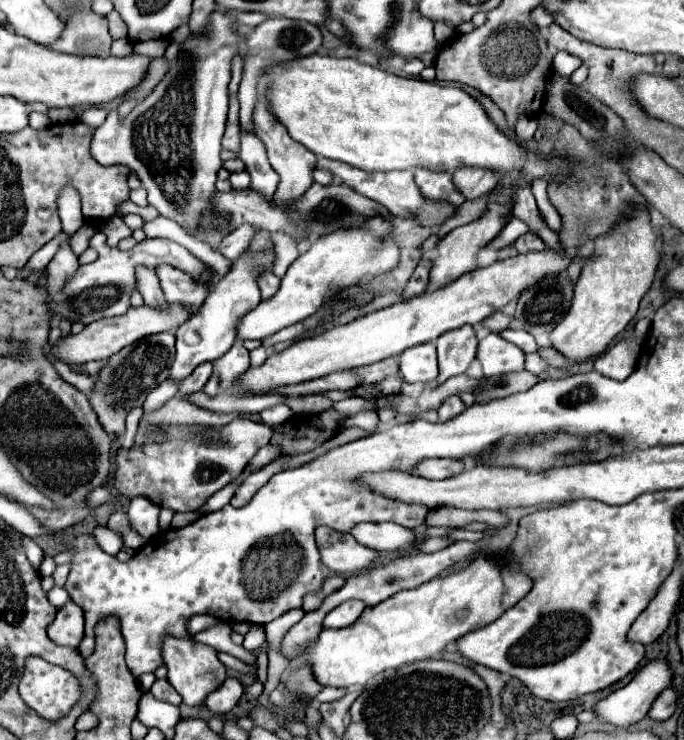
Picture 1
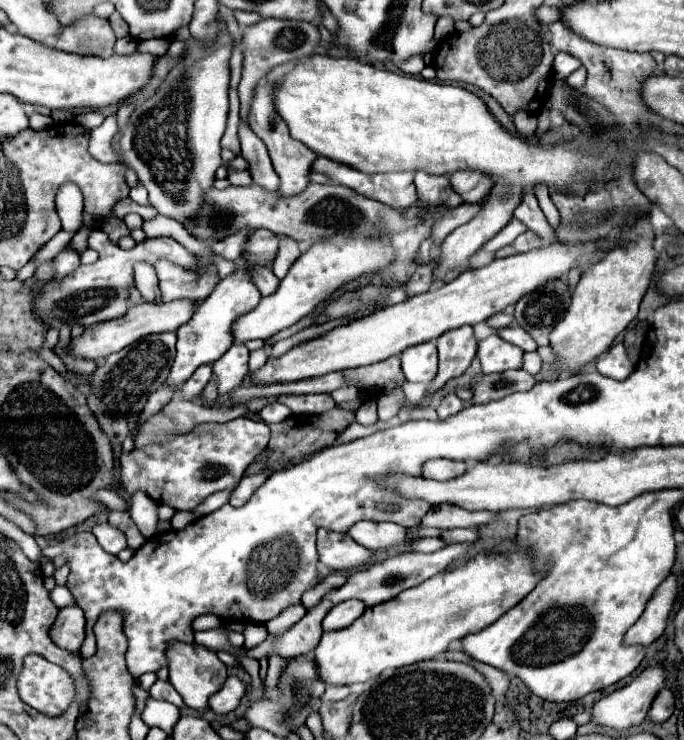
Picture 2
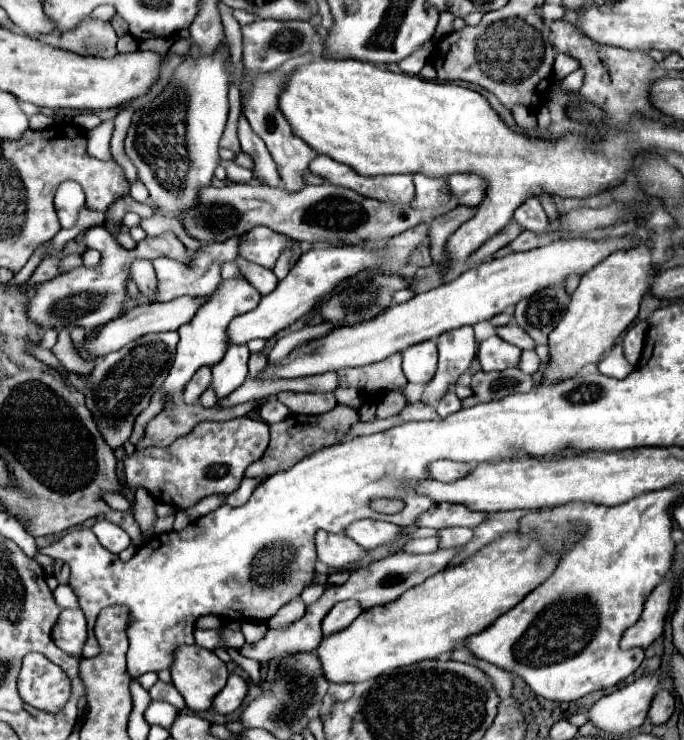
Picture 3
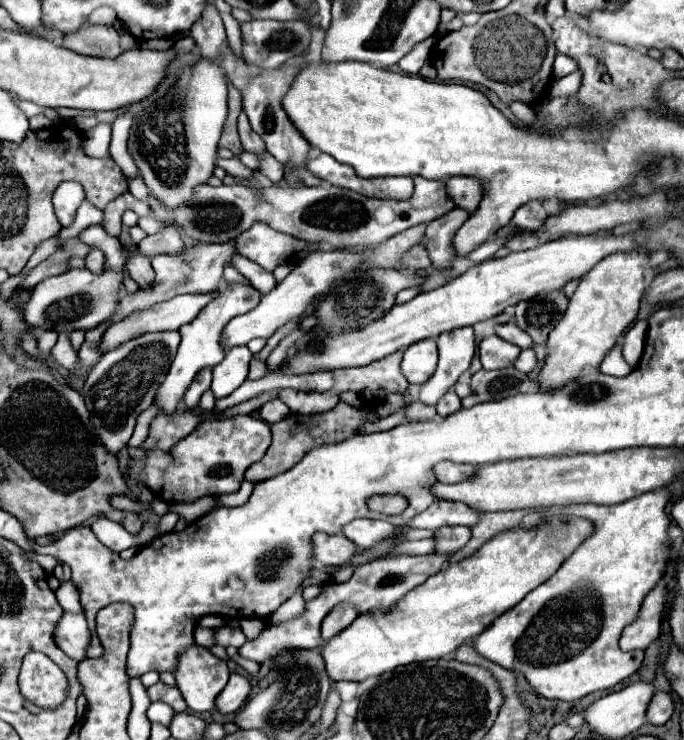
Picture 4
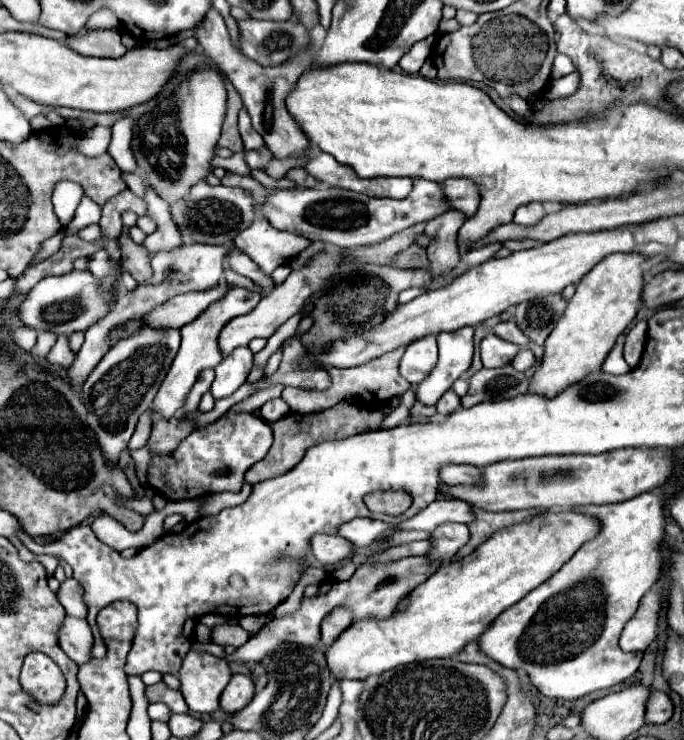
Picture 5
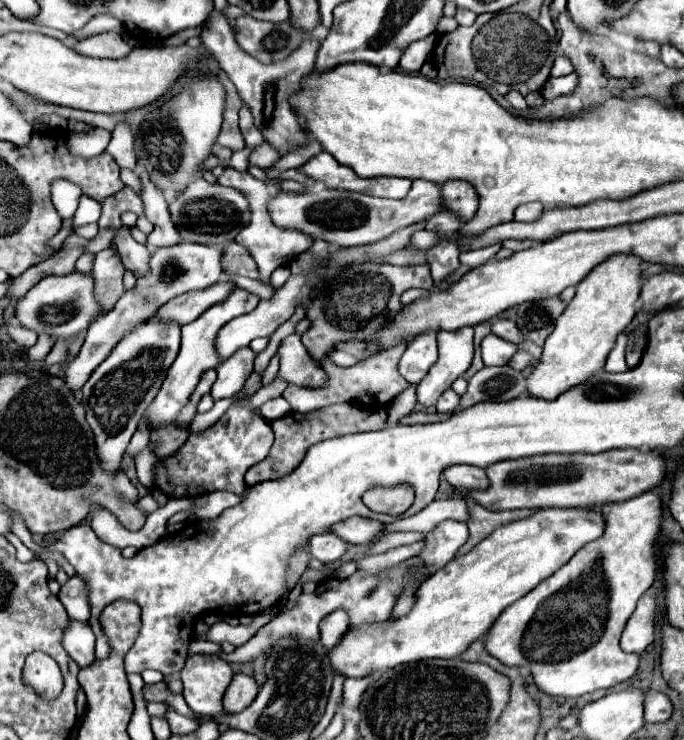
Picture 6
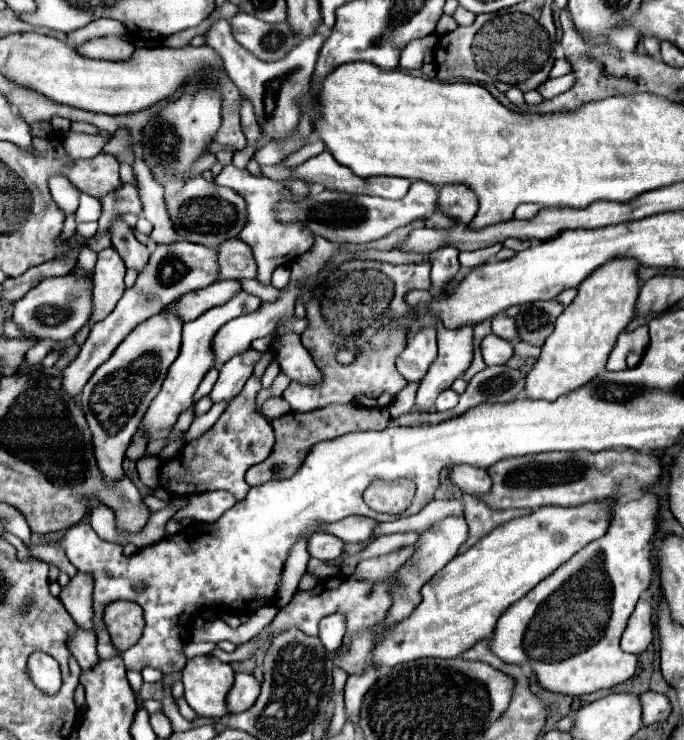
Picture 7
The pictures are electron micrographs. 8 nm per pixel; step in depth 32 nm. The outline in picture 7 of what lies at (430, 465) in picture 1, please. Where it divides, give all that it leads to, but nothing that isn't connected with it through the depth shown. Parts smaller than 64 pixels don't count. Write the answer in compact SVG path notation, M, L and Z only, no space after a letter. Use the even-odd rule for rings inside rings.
M468 464L450 468L448 480L466 494L486 494L492 488L490 486L492 480L490 480L488 472L484 468L476 468L476 466L468 466Z

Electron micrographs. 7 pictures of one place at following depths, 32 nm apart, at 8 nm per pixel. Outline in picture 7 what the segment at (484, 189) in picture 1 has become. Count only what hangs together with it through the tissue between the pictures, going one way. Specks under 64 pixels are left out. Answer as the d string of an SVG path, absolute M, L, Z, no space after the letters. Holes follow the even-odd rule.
M446 184L440 188L440 212L468 224L478 212L478 196L464 184Z

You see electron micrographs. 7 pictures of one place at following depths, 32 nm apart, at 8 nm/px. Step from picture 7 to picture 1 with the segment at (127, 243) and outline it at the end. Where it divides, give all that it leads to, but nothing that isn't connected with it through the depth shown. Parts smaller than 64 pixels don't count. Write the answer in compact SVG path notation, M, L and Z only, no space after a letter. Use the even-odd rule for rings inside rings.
M136 268L136 278L138 278L138 292L142 294L144 302L150 308L168 308L168 302L164 300L164 292L160 288L160 282L154 270Z

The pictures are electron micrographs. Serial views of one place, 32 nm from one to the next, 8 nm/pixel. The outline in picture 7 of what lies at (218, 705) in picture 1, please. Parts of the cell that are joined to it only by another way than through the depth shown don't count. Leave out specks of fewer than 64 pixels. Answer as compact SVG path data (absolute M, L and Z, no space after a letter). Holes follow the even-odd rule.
M236 674L234 684L226 698L228 712L248 710L256 702L258 694L260 694L260 684L256 682L256 678L252 674Z

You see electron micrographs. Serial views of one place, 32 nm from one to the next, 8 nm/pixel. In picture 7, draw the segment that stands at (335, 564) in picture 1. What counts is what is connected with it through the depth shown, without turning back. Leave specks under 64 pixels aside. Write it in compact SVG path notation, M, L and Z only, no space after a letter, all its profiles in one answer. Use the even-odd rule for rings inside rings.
M316 532L308 538L308 552L312 558L318 558L322 562L334 562L342 556L344 542L334 534Z

